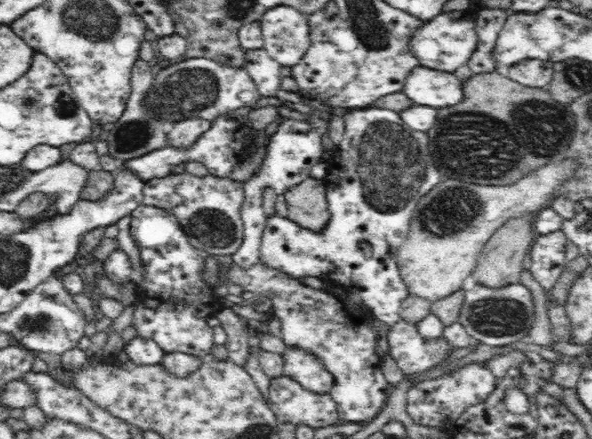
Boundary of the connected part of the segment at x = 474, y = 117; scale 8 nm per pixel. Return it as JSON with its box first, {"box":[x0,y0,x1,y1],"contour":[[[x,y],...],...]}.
{"box":[427,71,575,186],"contour":[[[494,71],[474,74],[463,81],[463,92],[467,92],[467,96],[463,96],[463,104],[441,108],[433,130],[427,132],[431,140],[431,156],[435,156],[435,164],[443,168],[445,178],[457,178],[463,182],[489,186],[510,185],[551,163],[558,155],[566,155],[570,140],[575,136],[575,119],[567,108],[569,105],[555,102],[549,94],[550,91],[521,86],[517,81],[509,80]]]}

